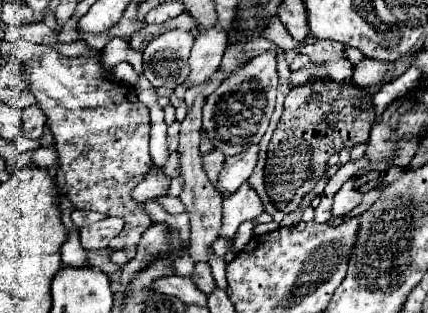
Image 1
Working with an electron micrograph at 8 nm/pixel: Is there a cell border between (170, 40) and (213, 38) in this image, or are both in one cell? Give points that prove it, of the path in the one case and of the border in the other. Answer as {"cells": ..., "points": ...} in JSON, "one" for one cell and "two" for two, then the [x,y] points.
{"cells":"two","points":[[184,84],[184,82],[188,79],[188,76],[190,75],[190,67],[188,60],[190,57],[191,49],[193,48],[195,42],[195,33]]}

